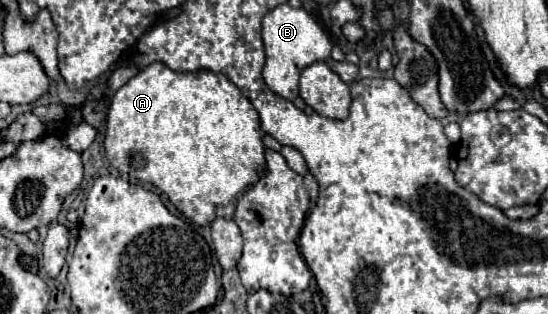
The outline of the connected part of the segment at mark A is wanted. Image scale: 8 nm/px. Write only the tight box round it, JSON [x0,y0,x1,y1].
[104,63,264,225]

